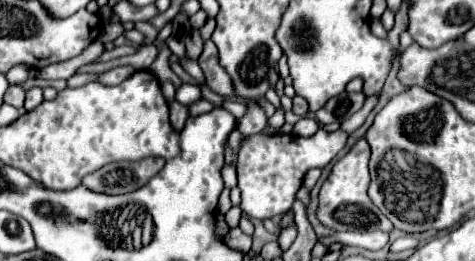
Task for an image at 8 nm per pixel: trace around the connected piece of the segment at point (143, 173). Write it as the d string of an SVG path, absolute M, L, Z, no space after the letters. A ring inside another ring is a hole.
M148 157L140 161L118 161L104 165L100 171L94 171L84 177L82 185L88 187L90 191L96 193L106 193L106 195L122 195L122 193L132 193L140 187L144 187L154 175L160 173L164 167L164 159L160 157Z

